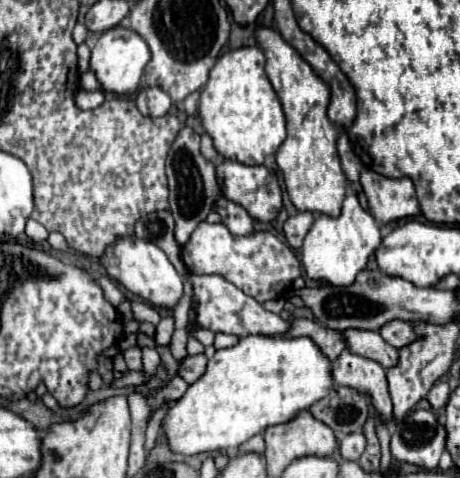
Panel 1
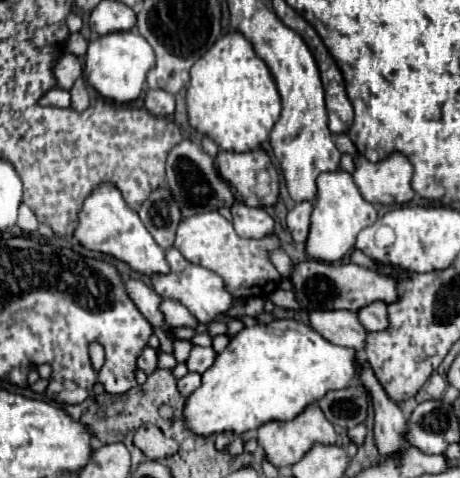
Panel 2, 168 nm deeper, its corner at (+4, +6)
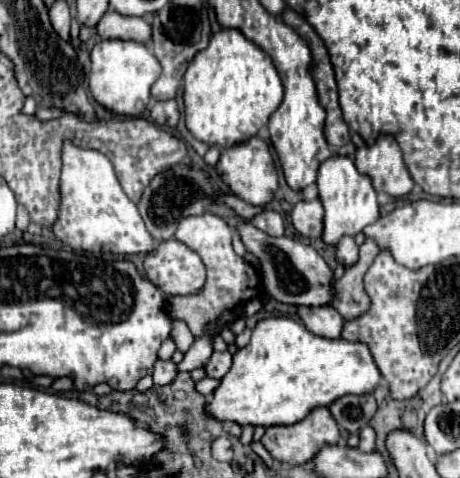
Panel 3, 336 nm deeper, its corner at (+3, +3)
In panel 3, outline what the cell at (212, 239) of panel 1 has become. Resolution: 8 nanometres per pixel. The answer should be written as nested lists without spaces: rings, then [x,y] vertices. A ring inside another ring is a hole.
[[[213,213],[187,217],[179,223],[175,239],[185,243],[189,249],[193,249],[207,267],[207,283],[199,295],[177,295],[167,299],[169,313],[175,319],[183,319],[195,337],[203,335],[205,325],[209,321],[217,319],[221,315],[221,311],[237,309],[263,293],[263,279],[257,273],[257,269],[233,251],[231,229],[223,217],[213,215]]]

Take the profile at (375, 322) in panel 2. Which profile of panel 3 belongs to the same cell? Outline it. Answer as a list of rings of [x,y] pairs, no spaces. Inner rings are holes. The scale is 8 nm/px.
[[[367,239],[359,249],[359,259],[351,265],[345,275],[335,283],[335,303],[331,303],[347,321],[353,321],[365,315],[371,309],[371,299],[363,287],[363,275],[367,273],[369,265],[377,257],[379,247],[373,239]]]

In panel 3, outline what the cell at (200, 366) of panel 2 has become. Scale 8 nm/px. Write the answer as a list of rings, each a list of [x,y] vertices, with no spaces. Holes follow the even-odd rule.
[[[213,351],[213,355],[209,357],[209,361],[205,363],[205,373],[207,377],[213,377],[213,379],[221,379],[231,367],[231,353],[229,351]]]

